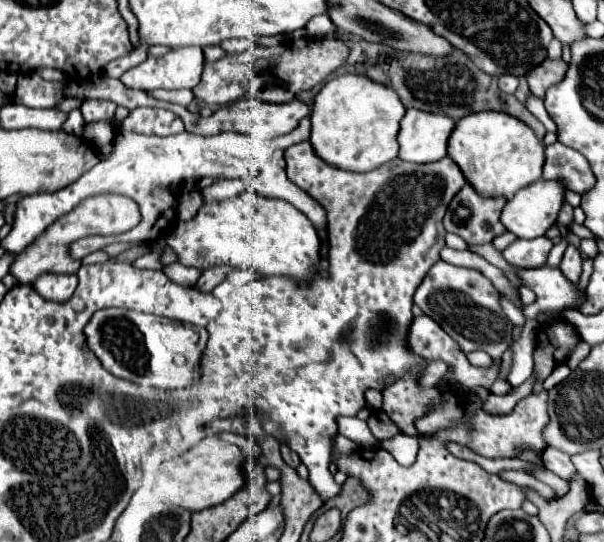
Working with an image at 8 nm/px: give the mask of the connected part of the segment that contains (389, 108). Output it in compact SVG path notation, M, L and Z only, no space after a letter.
M360 74L336 76L330 82L326 82L324 88L314 98L314 106L310 114L310 120L312 120L310 142L314 146L314 152L336 168L342 168L348 172L370 172L398 156L396 136L400 130L400 120L404 112L406 108L402 106L398 94L394 94L392 88L382 86L380 82L370 82L370 78Z

